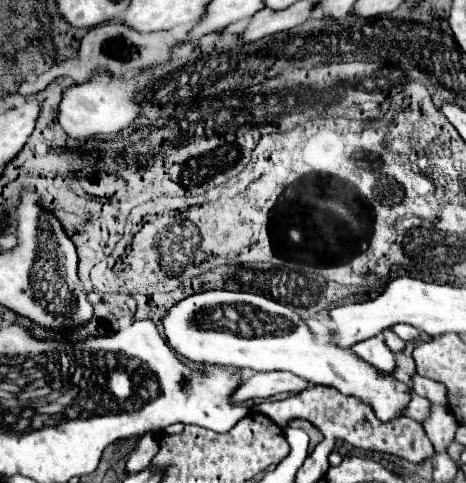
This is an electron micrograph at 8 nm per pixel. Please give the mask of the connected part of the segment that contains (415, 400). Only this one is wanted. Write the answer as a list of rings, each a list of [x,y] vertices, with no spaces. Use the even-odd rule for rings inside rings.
[[[411,391],[411,401],[407,403],[407,409],[403,413],[415,421],[423,421],[423,417],[427,417],[429,413],[429,401]]]

